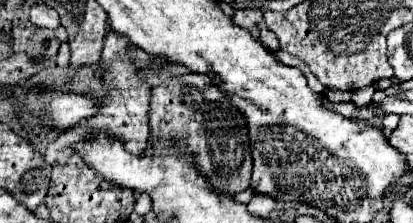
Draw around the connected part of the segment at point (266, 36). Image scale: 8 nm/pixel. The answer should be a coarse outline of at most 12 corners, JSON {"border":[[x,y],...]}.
{"border":[[267,28],[260,29],[259,40],[270,51],[279,49],[276,35]]}

